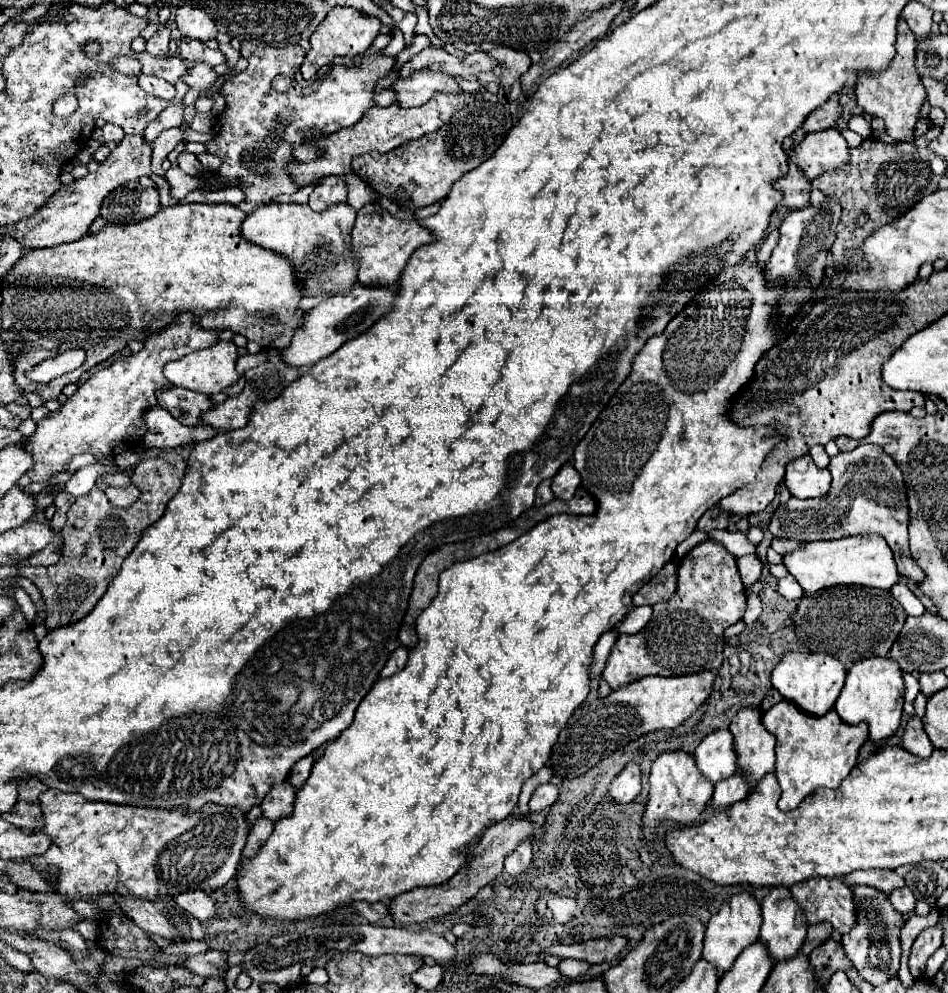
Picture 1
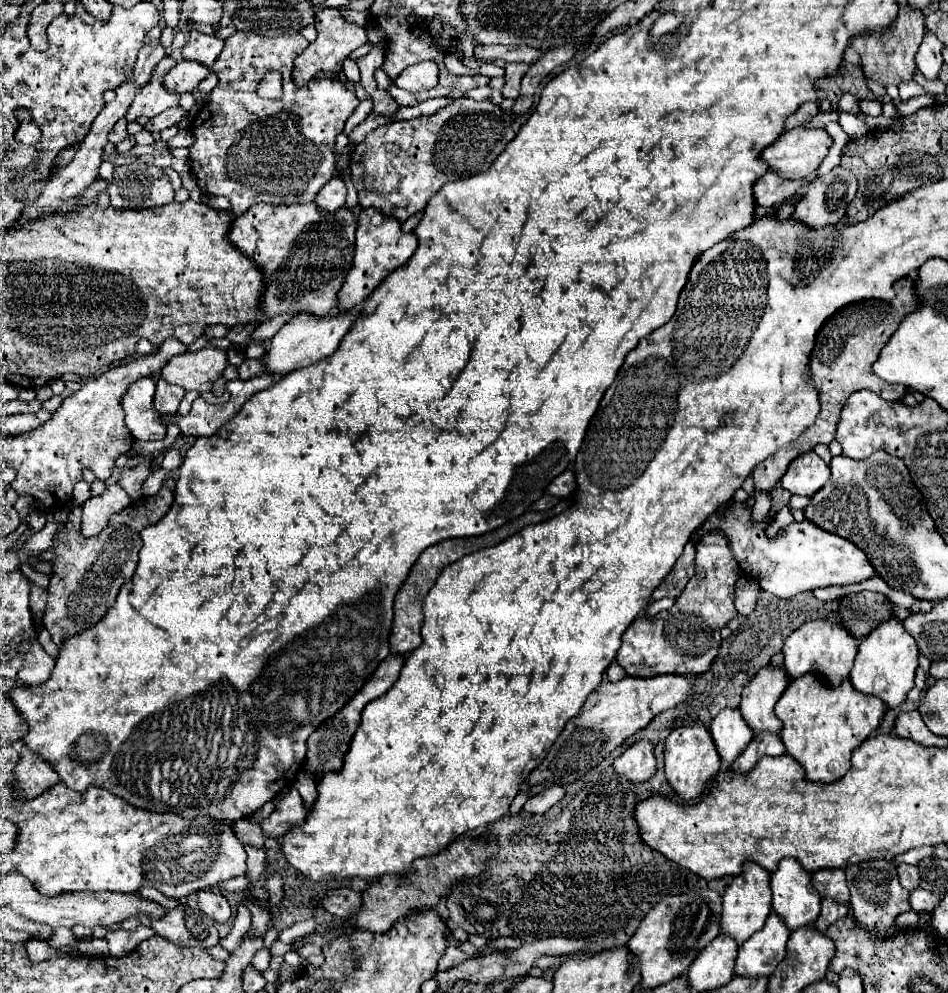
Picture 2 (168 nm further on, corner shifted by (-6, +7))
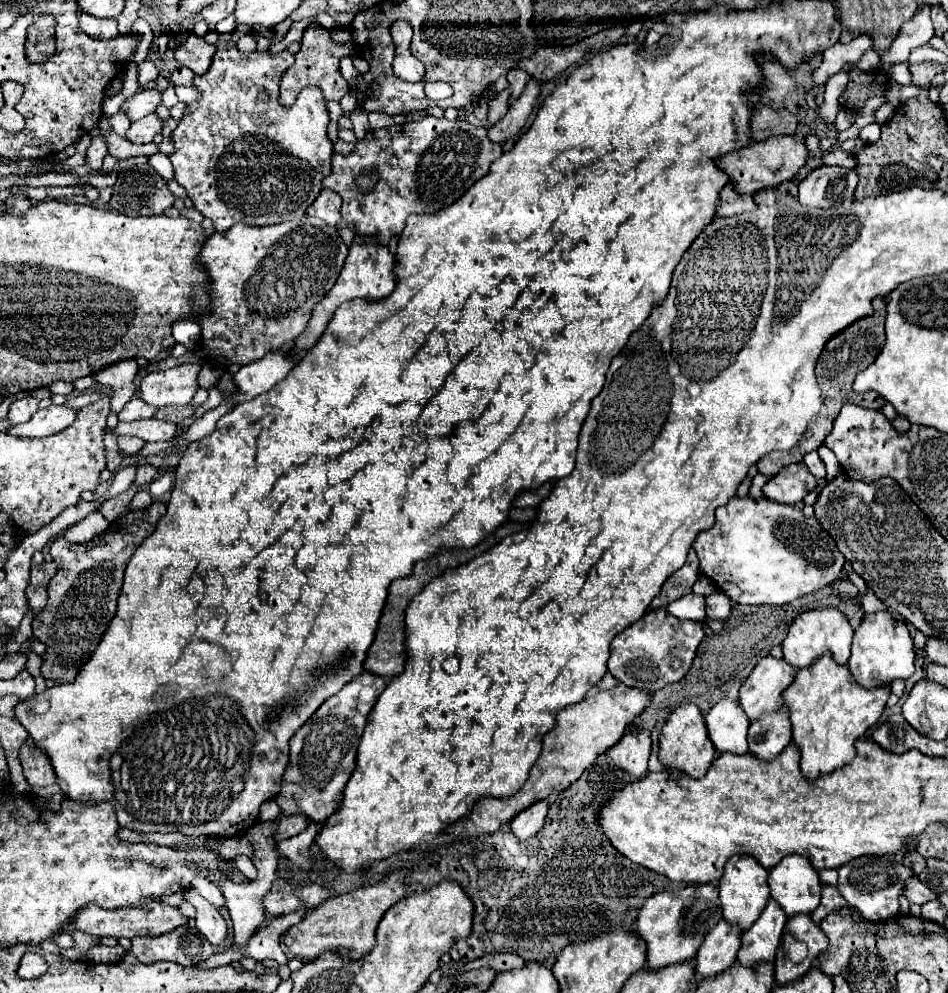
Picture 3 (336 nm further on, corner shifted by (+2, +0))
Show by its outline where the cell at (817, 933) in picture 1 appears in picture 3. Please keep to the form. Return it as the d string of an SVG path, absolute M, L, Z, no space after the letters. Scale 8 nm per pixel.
M822 884L822 902L820 906L816 908L816 912L812 912L812 920L816 924L820 924L830 912L834 910L840 910L844 906L844 898L838 894L838 888L836 886L824 886Z

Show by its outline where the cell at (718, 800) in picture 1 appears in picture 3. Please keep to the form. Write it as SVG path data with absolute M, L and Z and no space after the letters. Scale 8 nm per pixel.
M780 706L772 712L760 716L760 720L750 722L748 748L754 756L762 760L776 758L786 744L792 740L792 724L788 720L788 708Z

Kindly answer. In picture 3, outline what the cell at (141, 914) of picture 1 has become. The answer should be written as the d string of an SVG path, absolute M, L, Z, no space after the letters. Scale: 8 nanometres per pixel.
M186 924L164 936L132 938L132 954L142 964L168 960L182 966L194 966L210 958L214 954L214 946L196 932L194 924Z

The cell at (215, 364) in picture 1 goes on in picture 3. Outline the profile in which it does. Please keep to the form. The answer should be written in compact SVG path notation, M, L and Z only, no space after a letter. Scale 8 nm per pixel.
M180 364L180 366L164 370L164 372L152 372L152 374L144 376L142 382L140 382L140 398L154 408L164 408L164 406L170 406L170 404L184 406L192 400L192 396L198 390L196 376L198 376L200 368L202 368L200 364Z

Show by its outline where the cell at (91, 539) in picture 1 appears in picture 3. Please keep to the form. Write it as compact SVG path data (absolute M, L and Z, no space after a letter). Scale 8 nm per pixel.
M154 502L150 508L146 508L138 514L128 512L128 514L124 514L124 518L114 520L108 526L106 532L98 534L90 542L74 544L74 542L68 542L66 538L58 538L58 540L52 542L50 556L58 564L58 572L48 584L48 604L46 604L46 608L42 612L38 612L34 622L32 622L34 636L42 644L46 644L46 652L42 654L42 660L44 660L42 662L42 676L46 680L54 680L56 684L72 682L74 676L80 672L80 668L86 664L86 660L92 656L92 652L96 650L96 646L102 640L102 634L106 632L110 620L116 614L116 598L120 596L124 568L126 568L128 560L132 558L132 554L136 552L136 548L144 542L144 538L148 538L154 532L156 522L164 516L164 512L166 512L166 504L164 502Z

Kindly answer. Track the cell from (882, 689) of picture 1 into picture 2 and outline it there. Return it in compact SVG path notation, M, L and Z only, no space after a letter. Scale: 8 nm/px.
M890 619L878 625L868 637L860 641L854 667L850 671L850 683L864 695L874 695L884 701L888 709L896 709L906 701L908 691L914 687L914 673L918 667L916 641L904 631L902 621Z

